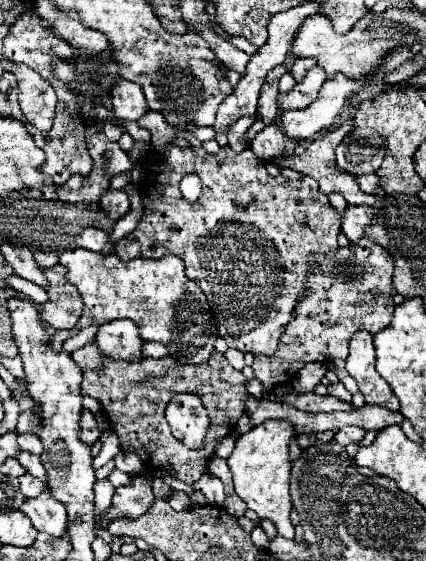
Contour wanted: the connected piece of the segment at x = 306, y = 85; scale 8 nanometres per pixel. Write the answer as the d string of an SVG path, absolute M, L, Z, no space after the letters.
M313 66L313 70L307 72L301 84L297 84L289 94L279 94L277 102L281 110L301 110L307 108L319 94L323 82L327 80L325 70L321 66Z

